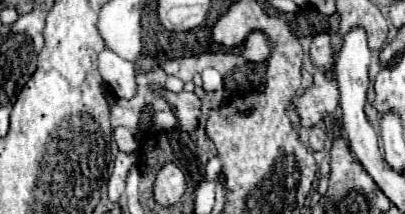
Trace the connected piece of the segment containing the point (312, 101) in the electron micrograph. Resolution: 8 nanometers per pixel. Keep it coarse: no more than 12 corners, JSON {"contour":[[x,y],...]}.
{"contour":[[315,74],[297,100],[301,124],[315,124],[339,104],[335,80]]}

